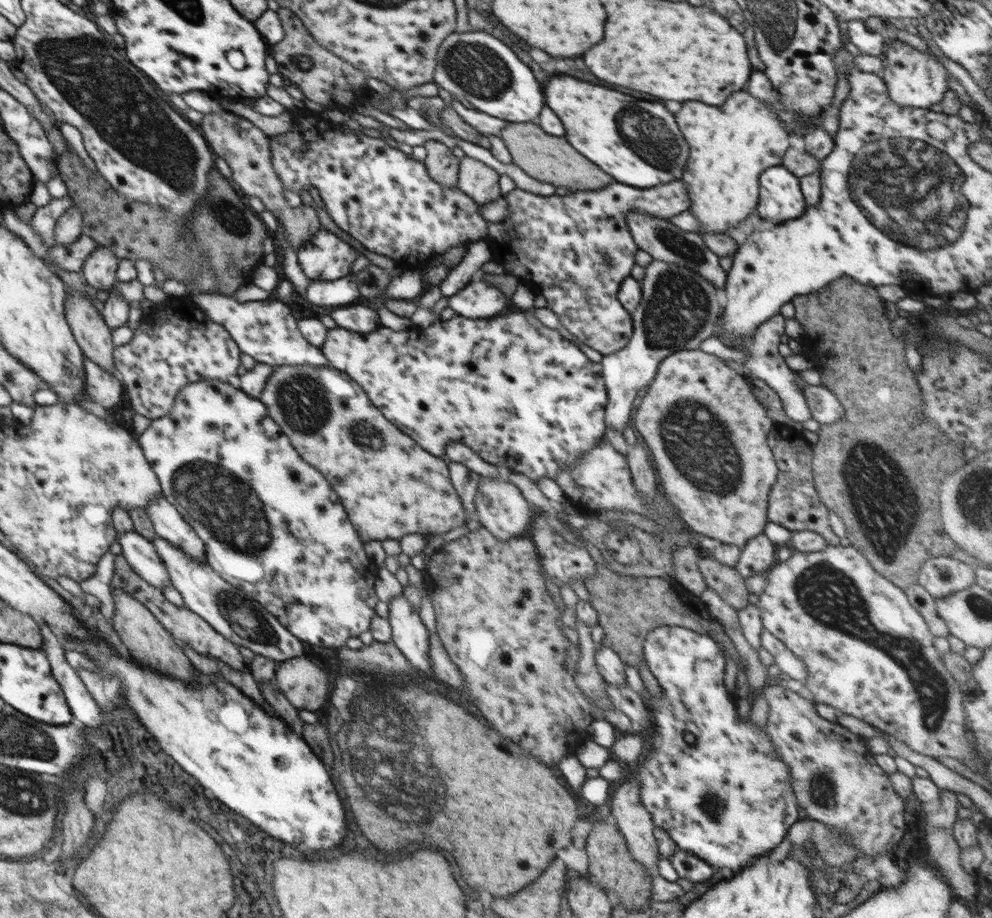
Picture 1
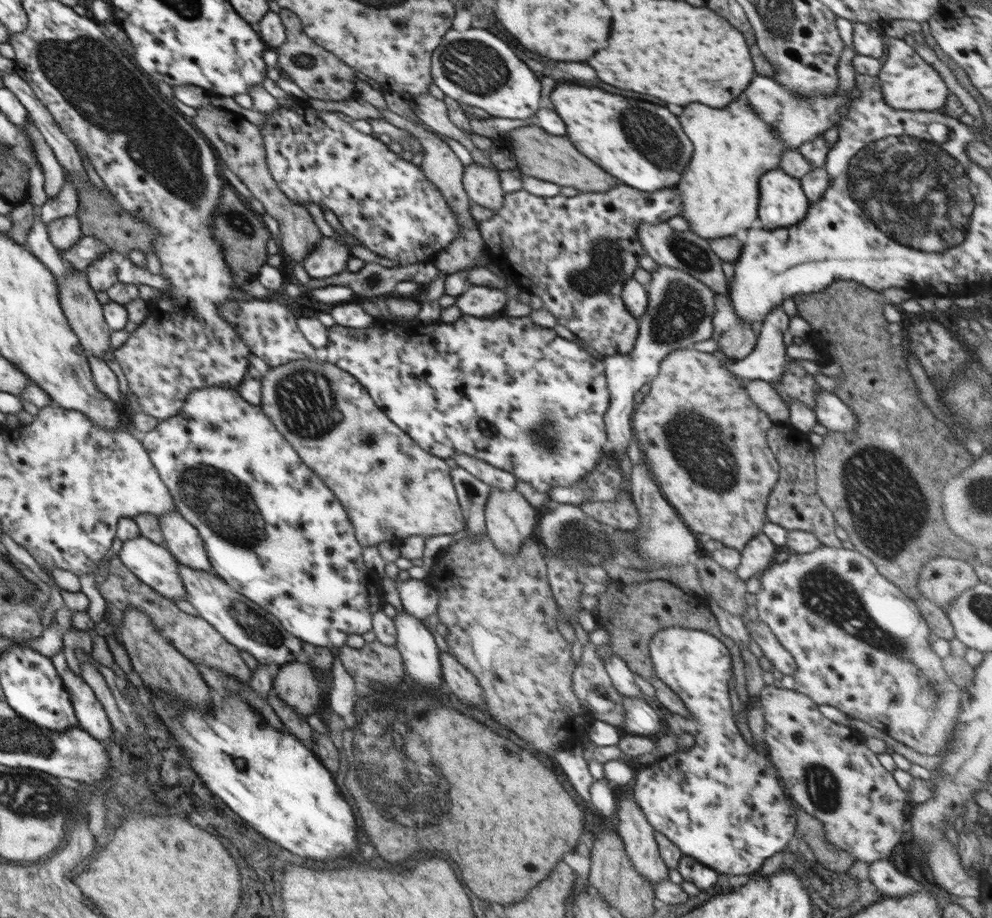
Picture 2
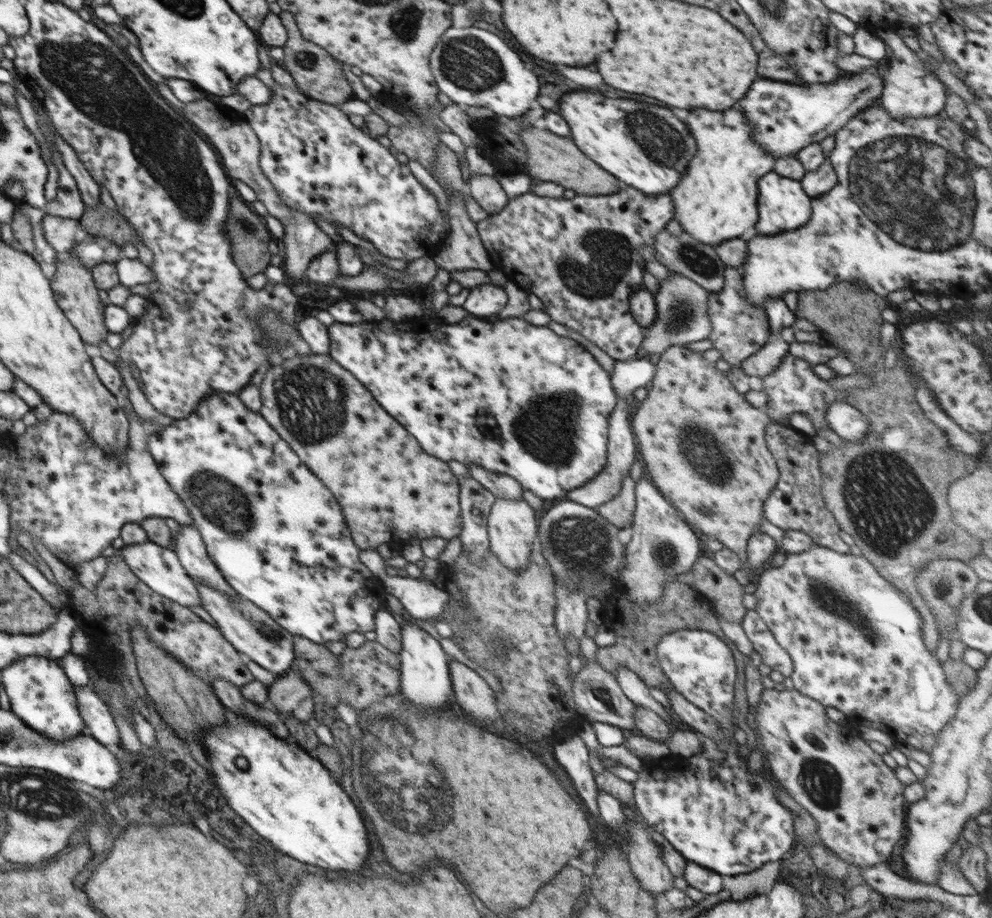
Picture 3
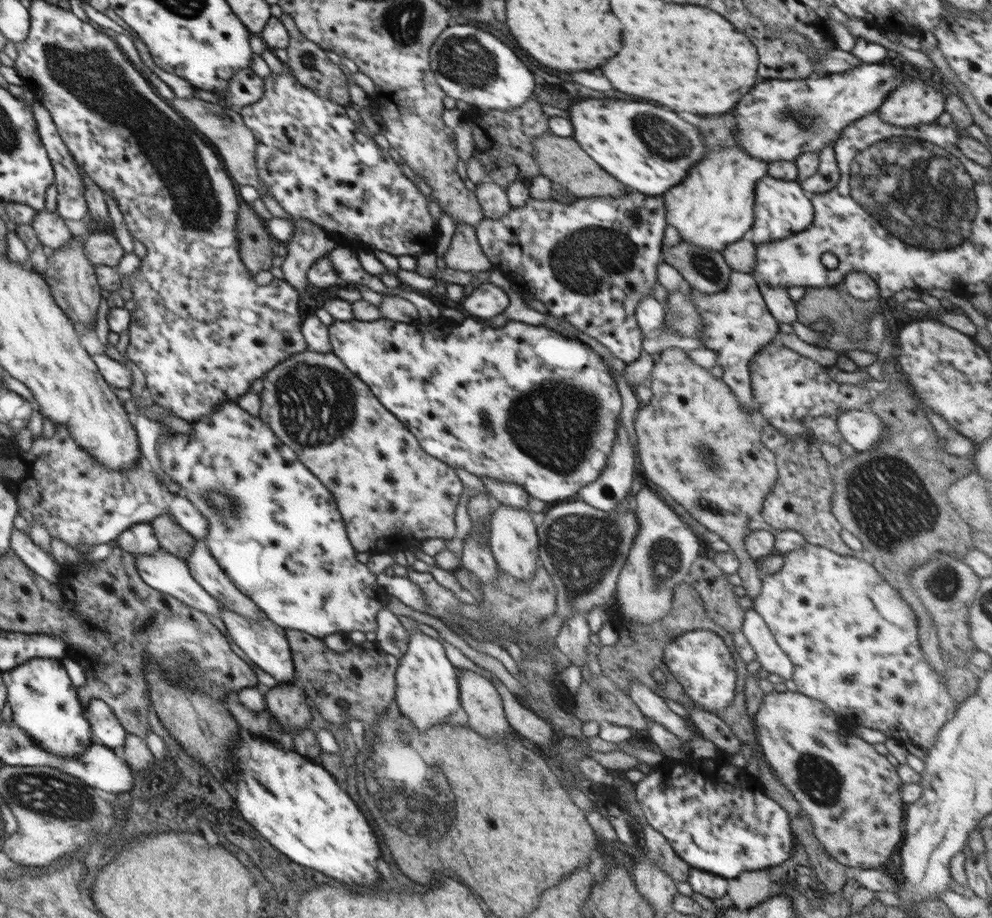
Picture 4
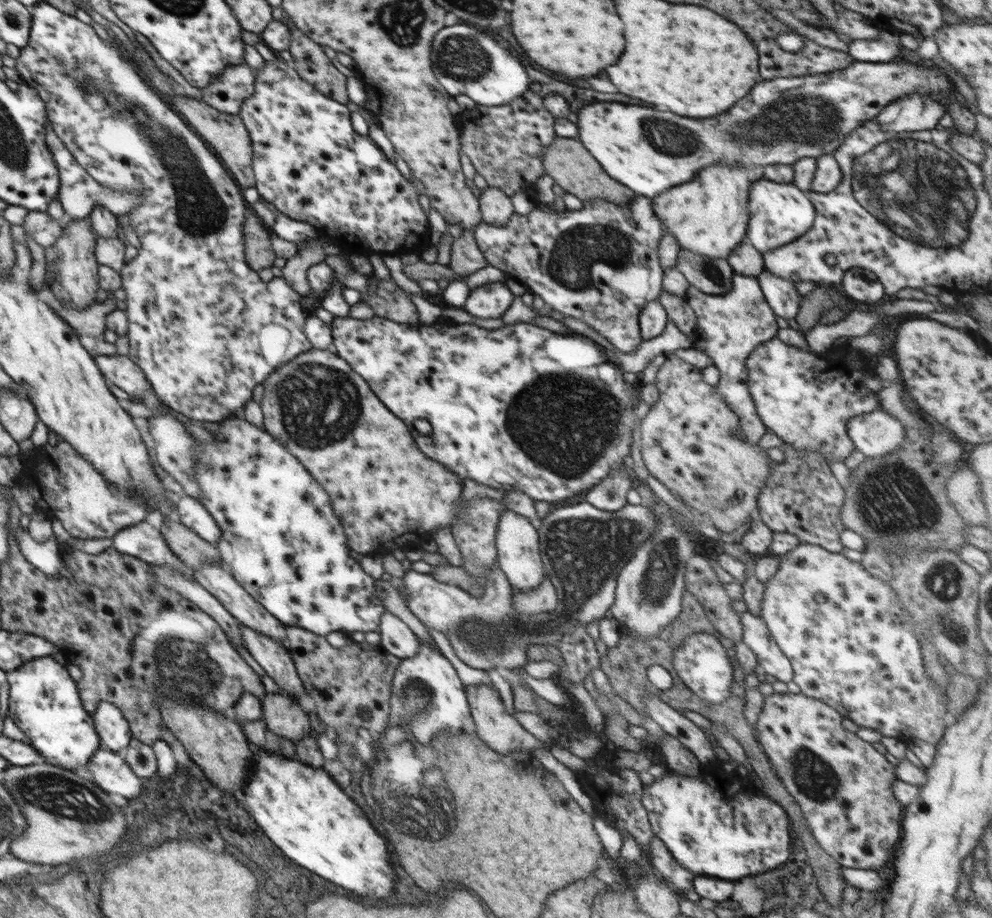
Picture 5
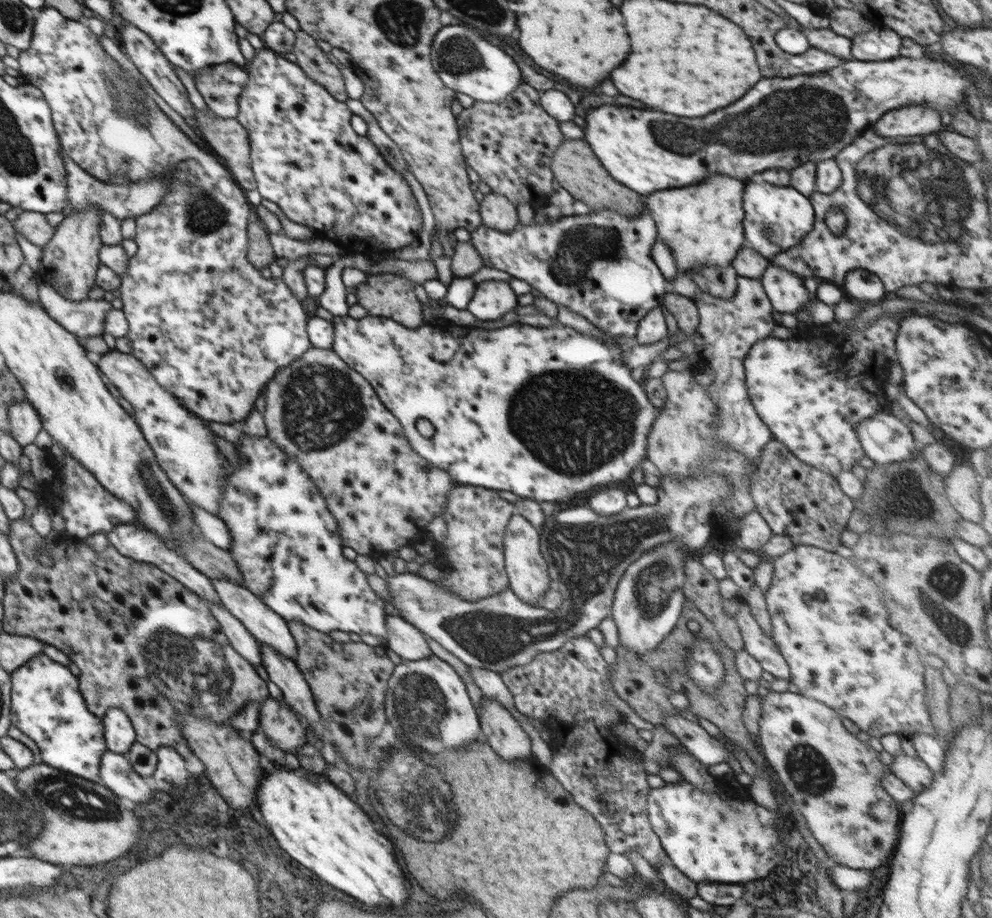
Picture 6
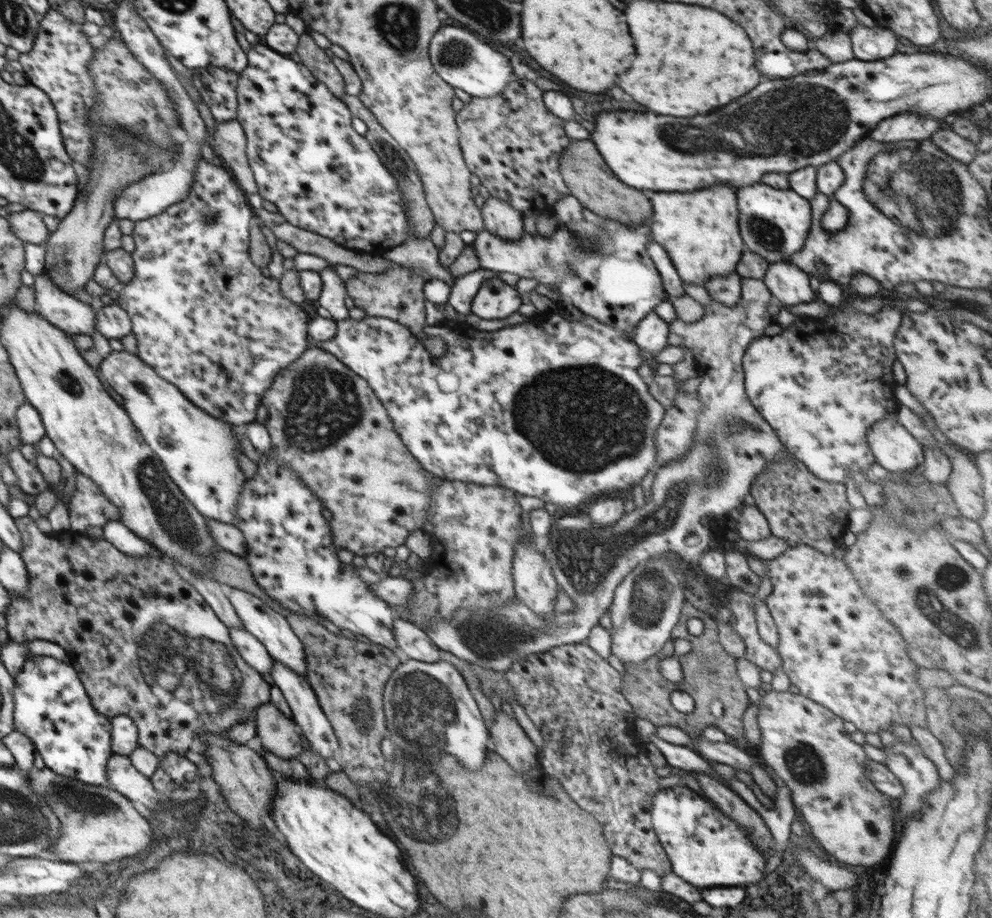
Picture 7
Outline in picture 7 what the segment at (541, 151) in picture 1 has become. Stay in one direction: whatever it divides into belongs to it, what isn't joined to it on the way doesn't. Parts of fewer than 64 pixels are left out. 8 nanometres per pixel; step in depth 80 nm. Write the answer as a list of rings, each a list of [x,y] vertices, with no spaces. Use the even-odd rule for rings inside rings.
[[[572,139],[569,147],[563,151],[559,160],[559,171],[563,176],[566,188],[574,195],[584,208],[588,208],[601,217],[611,217],[625,226],[634,227],[644,224],[652,216],[652,204],[644,192],[628,188],[607,166],[592,139]],[[586,182],[594,182],[586,186]]]

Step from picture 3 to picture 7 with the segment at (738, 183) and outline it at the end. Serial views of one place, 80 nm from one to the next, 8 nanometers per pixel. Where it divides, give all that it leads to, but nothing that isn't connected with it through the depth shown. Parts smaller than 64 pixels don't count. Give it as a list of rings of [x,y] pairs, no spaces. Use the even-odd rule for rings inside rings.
[[[716,184],[694,194],[658,192],[650,198],[654,216],[650,222],[651,240],[663,246],[683,282],[702,285],[713,276],[735,272],[745,248],[738,232],[736,188]]]

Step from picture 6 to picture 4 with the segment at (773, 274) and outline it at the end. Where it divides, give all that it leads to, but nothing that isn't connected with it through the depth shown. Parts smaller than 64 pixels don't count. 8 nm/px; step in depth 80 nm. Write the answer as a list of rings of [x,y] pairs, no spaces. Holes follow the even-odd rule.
[[[760,283],[759,289],[770,314],[778,324],[792,324],[798,318],[796,302],[790,299],[788,289],[783,286],[773,287],[766,283]]]

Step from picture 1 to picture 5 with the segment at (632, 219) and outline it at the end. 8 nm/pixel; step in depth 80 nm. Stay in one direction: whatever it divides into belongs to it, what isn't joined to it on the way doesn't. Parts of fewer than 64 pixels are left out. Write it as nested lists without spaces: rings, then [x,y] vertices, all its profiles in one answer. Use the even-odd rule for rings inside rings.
[[[679,249],[676,268],[692,286],[706,294],[726,294],[733,285],[735,271],[724,258],[708,258]]]

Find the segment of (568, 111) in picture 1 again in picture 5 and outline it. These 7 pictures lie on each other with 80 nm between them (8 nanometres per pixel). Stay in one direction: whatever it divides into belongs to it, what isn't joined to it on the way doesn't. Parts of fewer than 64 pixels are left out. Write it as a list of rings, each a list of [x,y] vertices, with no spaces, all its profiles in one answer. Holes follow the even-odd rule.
[[[854,61],[846,68],[799,77],[778,77],[766,79],[756,84],[730,112],[706,118],[706,120],[690,120],[676,116],[672,112],[660,112],[642,106],[624,106],[616,102],[598,102],[580,110],[577,123],[580,142],[588,152],[600,163],[604,172],[608,172],[614,180],[628,186],[630,190],[642,196],[656,196],[672,186],[680,186],[690,182],[698,170],[708,168],[710,164],[724,162],[742,164],[744,168],[768,166],[769,164],[790,164],[800,158],[818,158],[831,154],[840,148],[841,141],[863,122],[873,120],[880,111],[894,100],[906,94],[930,94],[938,103],[946,105],[950,100],[959,97],[952,80],[940,68],[924,68],[912,62],[860,62]]]

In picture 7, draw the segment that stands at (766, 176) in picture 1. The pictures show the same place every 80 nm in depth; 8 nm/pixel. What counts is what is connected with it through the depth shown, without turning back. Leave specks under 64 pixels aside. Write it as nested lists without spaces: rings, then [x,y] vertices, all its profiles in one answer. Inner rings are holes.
[[[754,184],[738,190],[738,226],[746,250],[760,255],[767,264],[787,260],[804,247],[811,223],[811,204],[792,190],[776,190],[766,184]]]

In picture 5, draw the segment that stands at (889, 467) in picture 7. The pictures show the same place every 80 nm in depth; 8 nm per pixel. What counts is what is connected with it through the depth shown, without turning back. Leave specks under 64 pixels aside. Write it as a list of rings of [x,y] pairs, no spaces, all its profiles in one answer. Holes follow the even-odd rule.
[[[881,408],[850,419],[846,434],[867,458],[884,457],[901,451],[905,446],[905,428],[897,418]]]

